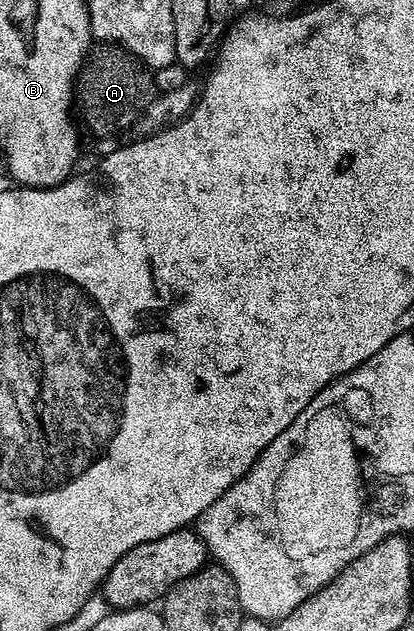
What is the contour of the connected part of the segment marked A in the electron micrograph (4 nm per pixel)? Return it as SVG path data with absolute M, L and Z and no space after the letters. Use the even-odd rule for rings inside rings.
M116 44L98 45L86 57L81 72L75 79L75 98L79 103L80 109L81 106L85 109L85 122L89 125L90 132L93 133L91 135L113 136L116 135L116 130L121 130L124 126L131 125L136 118L138 121L159 93L157 85L153 83L153 76L154 71L146 68L125 47Z

